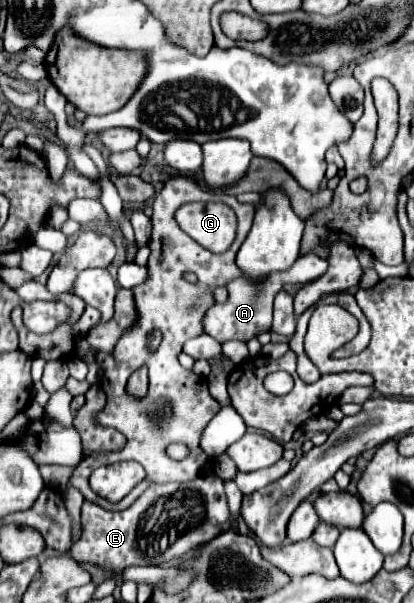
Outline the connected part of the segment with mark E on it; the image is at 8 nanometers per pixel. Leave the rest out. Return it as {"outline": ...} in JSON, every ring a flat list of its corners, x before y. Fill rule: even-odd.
{"outline":[[217,474,197,476,183,484,151,484,135,504,123,512,107,512,93,502,83,502,83,534,71,548,71,556,81,562,99,564,113,574,121,574,127,566,157,566,189,554,195,546,219,536,229,518,231,512,225,498,225,486],[163,538,167,540,165,550]]}

